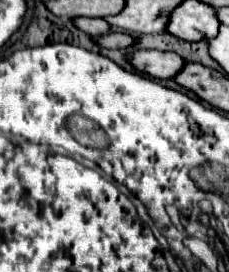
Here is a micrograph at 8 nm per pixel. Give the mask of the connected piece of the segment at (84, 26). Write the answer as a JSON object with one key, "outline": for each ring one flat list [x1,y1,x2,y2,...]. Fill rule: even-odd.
{"outline":[[77,17,73,19,73,25,79,27,83,33,97,37,97,35,105,35,109,33,109,23,105,19,89,19,89,17]]}

